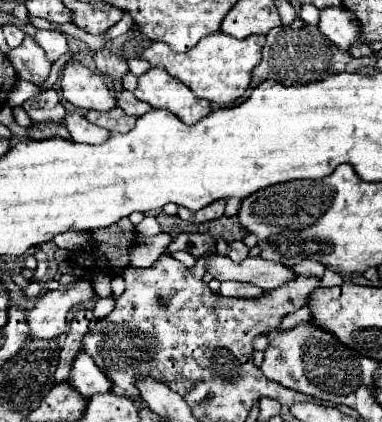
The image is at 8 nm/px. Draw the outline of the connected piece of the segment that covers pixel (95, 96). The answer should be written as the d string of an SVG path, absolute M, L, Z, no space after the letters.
M67 63L61 75L61 89L63 97L79 107L79 109L95 109L95 111L109 111L117 105L113 93L103 83L99 73L79 65Z

